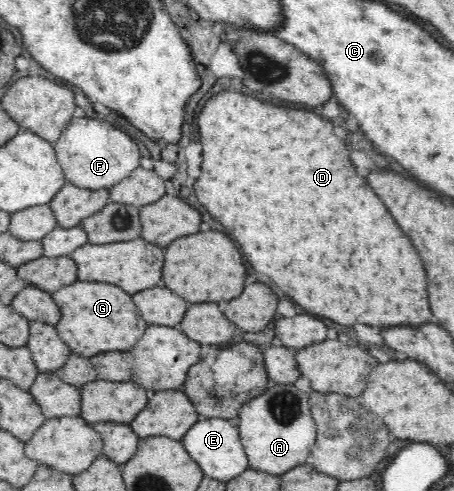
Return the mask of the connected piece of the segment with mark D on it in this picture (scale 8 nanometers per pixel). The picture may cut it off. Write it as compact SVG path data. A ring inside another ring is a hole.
M221 91L213 97L209 97L199 113L199 141L203 145L203 165L201 165L201 177L194 184L195 195L199 203L209 211L213 219L217 219L227 229L231 239L237 241L243 255L255 267L255 271L269 275L269 279L283 289L293 301L297 301L299 307L305 311L327 317L339 325L353 325L353 323L365 323L365 325L379 325L379 327L391 327L391 325L423 325L431 319L429 299L427 299L427 281L425 281L425 269L421 265L421 259L417 257L417 251L413 249L413 243L405 233L401 233L401 227L393 217L389 217L389 211L385 205L381 205L381 199L373 193L369 183L357 175L357 169L349 157L349 149L343 139L335 135L333 123L327 119L315 115L313 111L303 109L289 109L289 107L277 107L273 103L259 101L255 97L247 97L237 91Z

